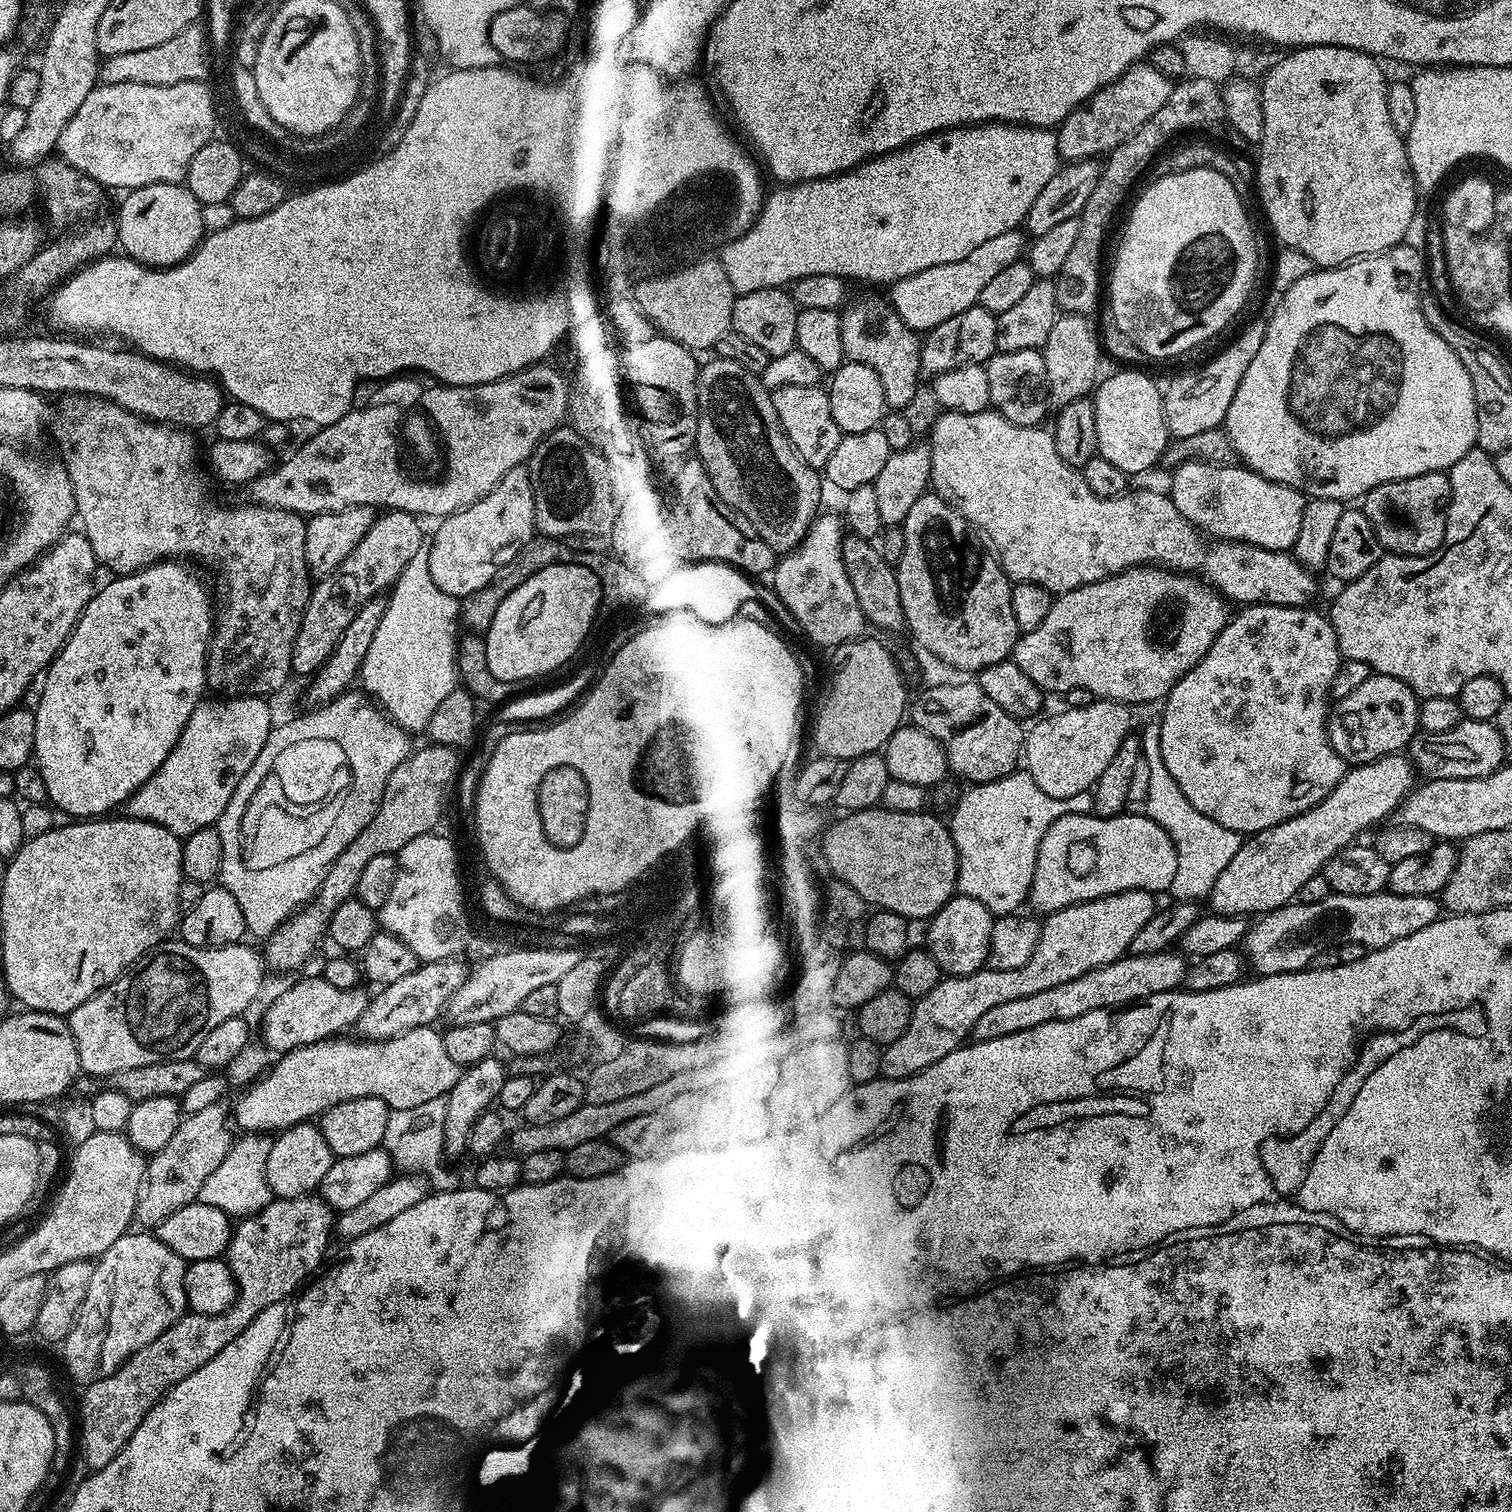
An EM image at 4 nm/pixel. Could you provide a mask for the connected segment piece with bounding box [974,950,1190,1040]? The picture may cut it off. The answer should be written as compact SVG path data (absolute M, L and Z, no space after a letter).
M1176 950L1137 956L1125 954L1119 960L1082 974L1082 978L1070 978L1070 982L1062 982L1062 986L1050 986L1050 990L1041 990L1027 998L1014 998L1014 1002L1002 1002L1002 1006L994 1006L993 1010L982 1014L978 1020L974 1036L976 1040L1006 1038L1006 1034L1018 1034L1018 1030L1030 1030L1034 1026L1042 1026L1042 1022L1062 1022L1090 1014L1090 1010L1143 1002L1154 994L1177 991L1183 985L1189 967L1189 961Z

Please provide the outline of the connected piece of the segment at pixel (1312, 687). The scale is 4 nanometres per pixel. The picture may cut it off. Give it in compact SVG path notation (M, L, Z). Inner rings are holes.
M1249 604L1241 607L1240 613L1237 616L1235 613L1225 628L1220 631L1218 638L1214 638L1210 650L1168 691L1168 695L1162 701L1162 707L1164 707L1164 714L1161 717L1162 760L1170 776L1176 780L1180 790L1189 799L1194 809L1213 819L1214 822L1218 822L1218 826L1224 826L1227 830L1241 834L1255 834L1270 826L1278 826L1295 816L1301 816L1304 812L1309 812L1315 804L1321 804L1326 794L1330 794L1330 790L1334 790L1334 786L1338 786L1338 782L1344 777L1345 762L1328 740L1328 713L1332 683L1334 676L1338 674L1342 657L1331 619L1325 613L1323 616L1314 609L1315 607L1312 606L1291 608L1277 604Z

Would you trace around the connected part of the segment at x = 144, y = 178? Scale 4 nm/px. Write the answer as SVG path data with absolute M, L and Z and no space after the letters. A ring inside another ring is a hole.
M199 80L178 82L174 86L142 86L138 82L97 83L96 87L90 90L90 94L86 94L86 99L82 101L82 106L78 106L78 110L74 113L74 118L70 118L70 122L66 122L66 130L62 130L62 134L56 143L55 151L58 153L59 159L63 160L64 163L69 164L74 170L86 174L94 183L103 186L105 189L124 188L123 190L131 190L142 186L150 186L151 184L181 183L185 173L188 172L190 158L194 158L194 154L198 154L198 150L202 150L202 146L213 139L215 133L212 131L216 128L216 108L212 105L212 96L208 93L206 85L207 83Z

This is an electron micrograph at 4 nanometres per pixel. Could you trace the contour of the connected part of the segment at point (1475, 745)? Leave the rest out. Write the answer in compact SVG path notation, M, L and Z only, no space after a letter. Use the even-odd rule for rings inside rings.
M1461 719L1454 730L1446 734L1420 732L1413 736L1406 749L1415 771L1430 780L1461 780L1462 778L1482 778L1496 772L1505 763L1504 739L1491 720Z

